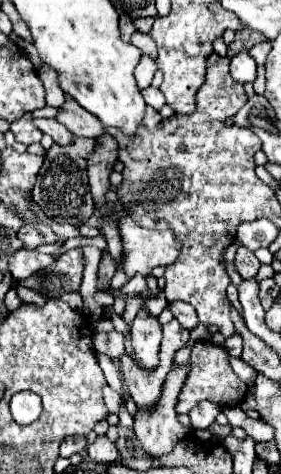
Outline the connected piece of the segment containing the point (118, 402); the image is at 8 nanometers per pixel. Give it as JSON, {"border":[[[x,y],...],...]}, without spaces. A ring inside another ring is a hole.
{"border":[[[110,387],[104,389],[104,401],[106,401],[106,407],[110,413],[120,413],[120,407],[124,405],[122,397],[116,391],[112,391]]]}

